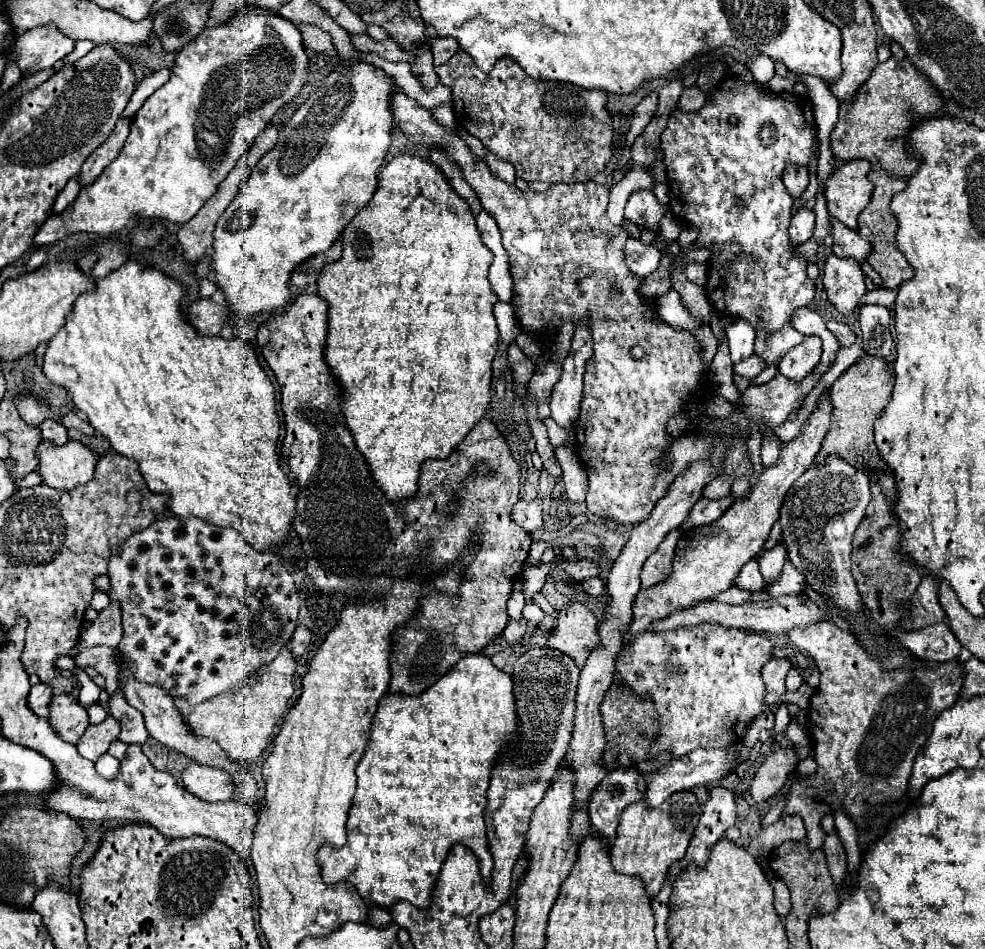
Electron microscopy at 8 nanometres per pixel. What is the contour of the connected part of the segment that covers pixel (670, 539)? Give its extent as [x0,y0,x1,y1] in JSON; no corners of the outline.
[641,530,681,588]

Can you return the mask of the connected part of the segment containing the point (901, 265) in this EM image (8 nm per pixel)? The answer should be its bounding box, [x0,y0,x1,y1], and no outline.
[857,170,913,288]

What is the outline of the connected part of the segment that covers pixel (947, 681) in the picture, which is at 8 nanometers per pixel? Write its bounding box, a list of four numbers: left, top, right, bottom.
[783,624,965,848]

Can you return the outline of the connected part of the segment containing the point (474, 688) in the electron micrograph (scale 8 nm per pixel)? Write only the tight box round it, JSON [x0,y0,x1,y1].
[317,654,517,908]

